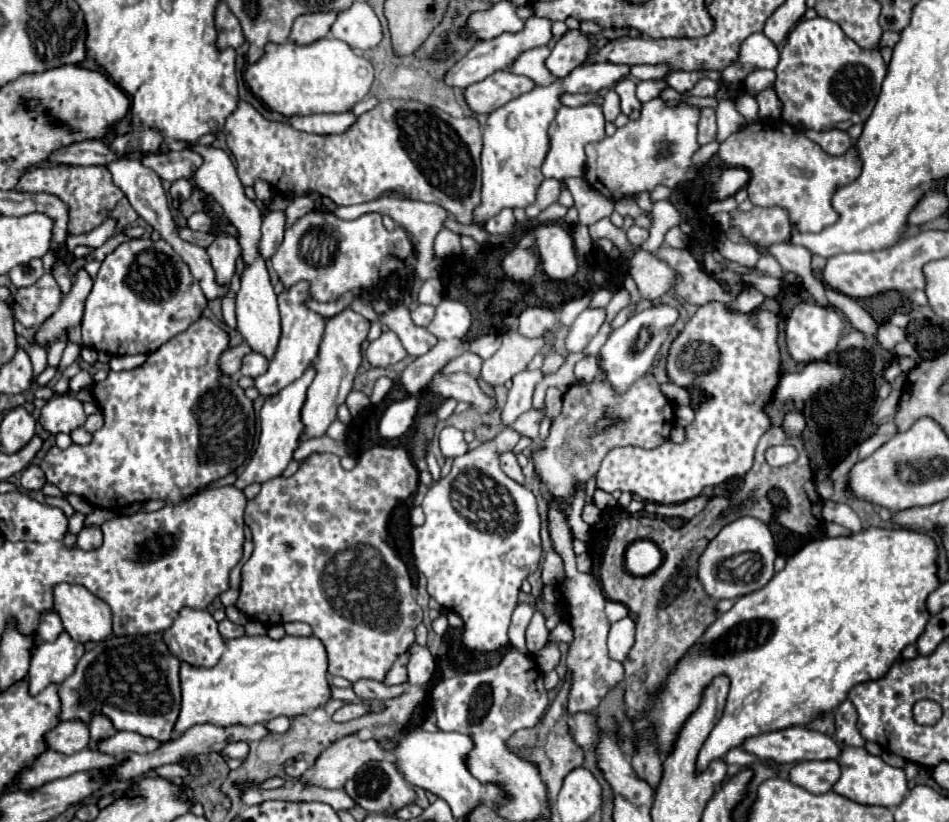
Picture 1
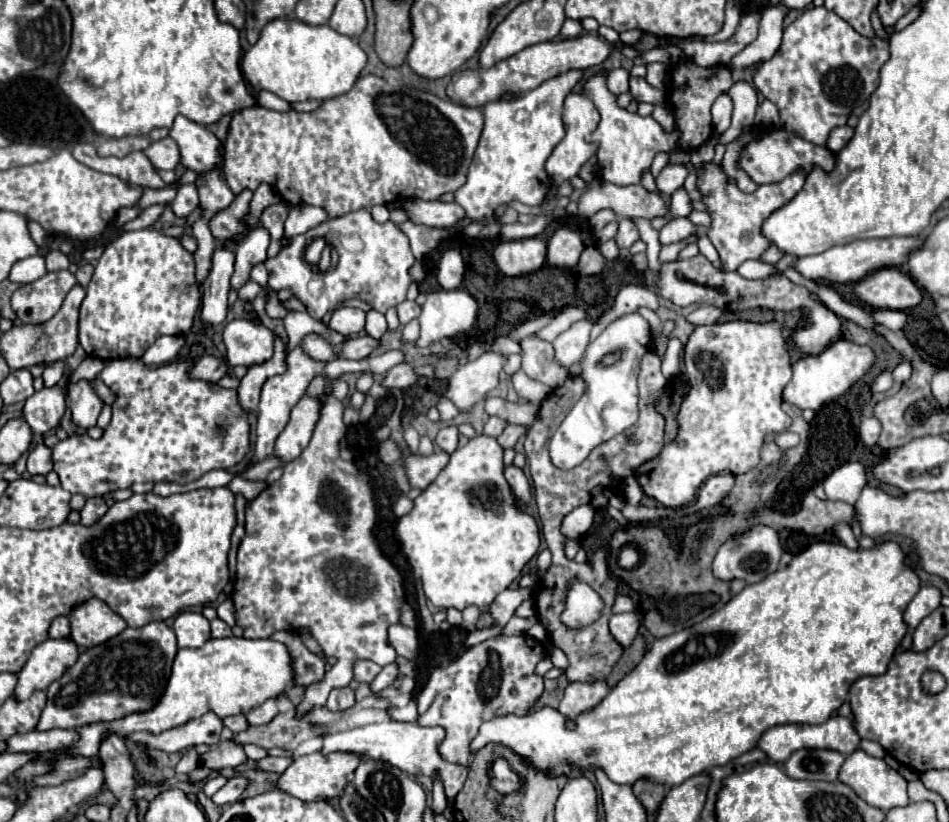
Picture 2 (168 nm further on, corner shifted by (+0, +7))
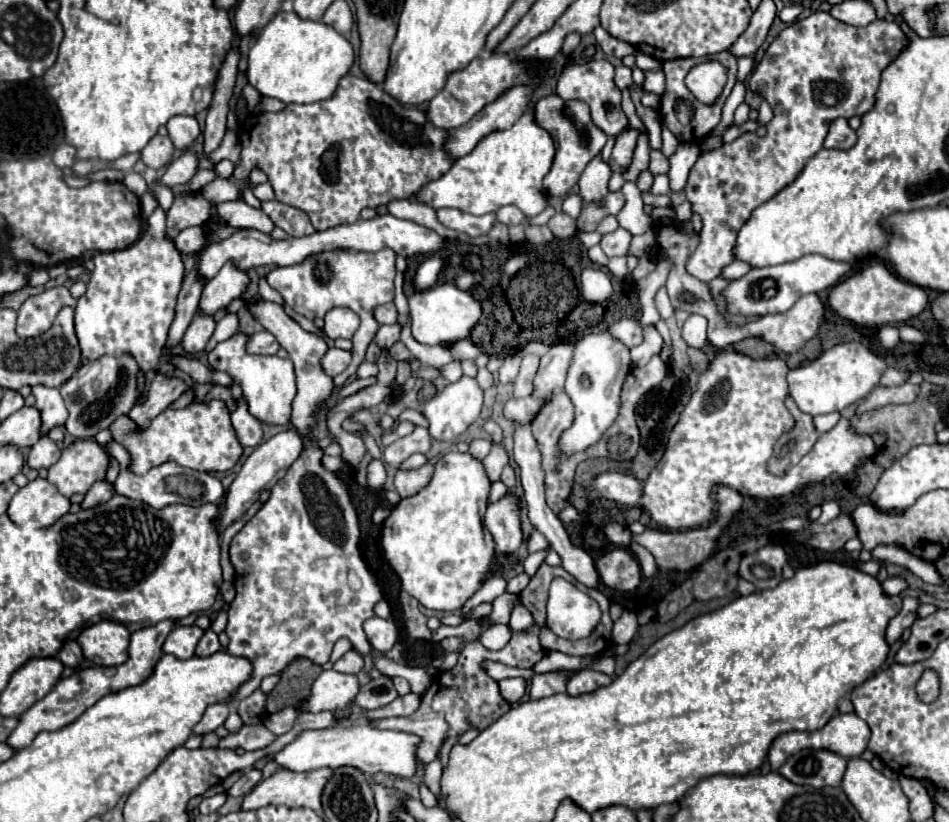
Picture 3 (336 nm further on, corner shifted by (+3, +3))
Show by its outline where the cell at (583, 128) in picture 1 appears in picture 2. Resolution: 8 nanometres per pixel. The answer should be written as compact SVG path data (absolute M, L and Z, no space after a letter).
M569 93L565 97L565 103L563 103L563 125L565 125L565 137L563 141L553 149L551 157L547 159L545 163L545 169L553 181L553 185L561 185L563 181L571 179L577 175L577 171L581 169L581 165L585 161L591 159L591 155L597 153L597 145L595 143L589 143L589 135L597 129L597 123L599 123L599 111L595 109L595 105L581 93Z

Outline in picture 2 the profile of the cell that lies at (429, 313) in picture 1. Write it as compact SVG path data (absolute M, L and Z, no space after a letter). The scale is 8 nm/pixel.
M401 301L395 309L397 309L397 317L399 317L401 325L409 323L411 319L419 317L419 313L421 313L421 307L415 301Z

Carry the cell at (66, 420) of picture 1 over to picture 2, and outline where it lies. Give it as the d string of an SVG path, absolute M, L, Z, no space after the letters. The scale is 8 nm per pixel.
M61 387L41 389L31 395L23 405L23 419L33 433L45 435L51 429L57 429L65 413L65 391Z

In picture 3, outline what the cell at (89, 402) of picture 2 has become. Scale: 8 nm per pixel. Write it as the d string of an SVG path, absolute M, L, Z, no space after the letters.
M100 357L96 361L84 363L60 387L60 395L64 397L68 409L66 431L76 439L90 439L100 429L108 429L108 425L118 415L128 413L138 397L136 373L138 373L138 363L132 361L132 357Z

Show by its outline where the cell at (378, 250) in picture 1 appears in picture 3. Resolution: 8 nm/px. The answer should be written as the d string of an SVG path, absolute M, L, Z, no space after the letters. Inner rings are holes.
M334 249L334 251L322 251L316 255L306 257L302 263L292 267L276 267L266 275L272 289L276 289L288 307L292 307L296 313L304 315L306 319L318 319L324 317L334 307L348 307L358 313L360 317L360 329L352 337L352 365L340 373L334 379L334 385L342 385L348 375L356 373L358 365L364 361L364 353L368 343L374 339L374 335L380 329L380 323L374 319L374 309L378 305L384 305L388 301L394 301L394 277L396 277L396 253L392 249L380 249L376 253L364 253L364 251L348 251L348 249ZM326 265L326 279L316 277L316 267Z

